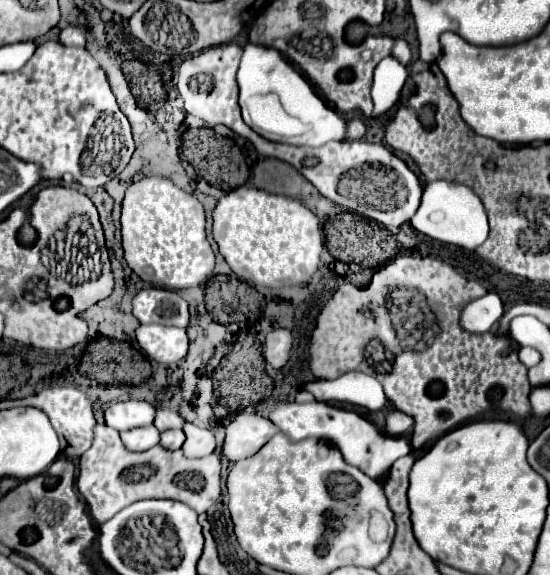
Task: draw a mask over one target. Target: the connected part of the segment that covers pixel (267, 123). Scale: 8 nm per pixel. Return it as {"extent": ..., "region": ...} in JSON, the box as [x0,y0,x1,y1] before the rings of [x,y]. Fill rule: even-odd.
{"extent":[237,43,347,147],"region":[[[247,43],[237,83],[243,121],[261,137],[297,147],[321,147],[329,141],[347,139],[347,121],[313,93],[309,81],[277,49]]]}

